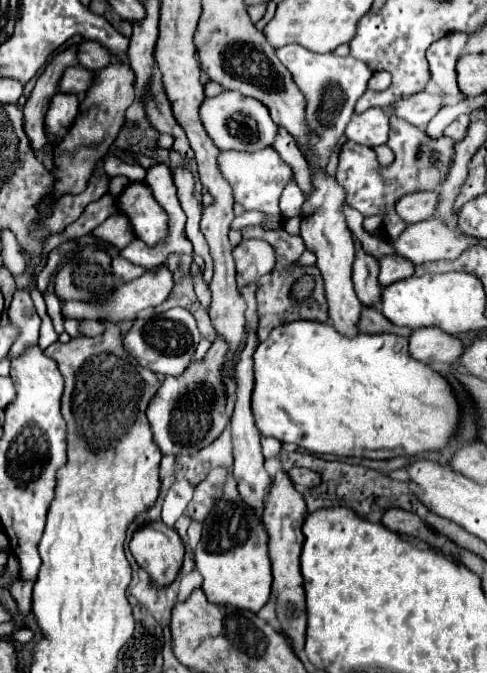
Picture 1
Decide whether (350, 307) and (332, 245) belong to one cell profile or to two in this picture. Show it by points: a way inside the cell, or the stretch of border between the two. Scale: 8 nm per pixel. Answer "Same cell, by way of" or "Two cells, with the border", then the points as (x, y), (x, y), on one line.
Same cell, by way of (342, 276)

